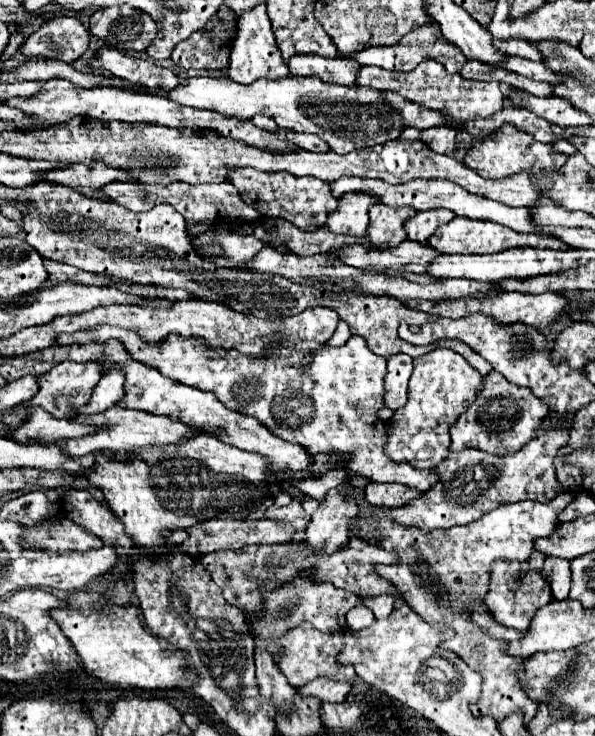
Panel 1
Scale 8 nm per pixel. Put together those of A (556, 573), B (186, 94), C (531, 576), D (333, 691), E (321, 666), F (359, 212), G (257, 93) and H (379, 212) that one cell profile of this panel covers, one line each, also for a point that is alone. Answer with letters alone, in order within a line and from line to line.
A
B G
C
D
E
F
H

